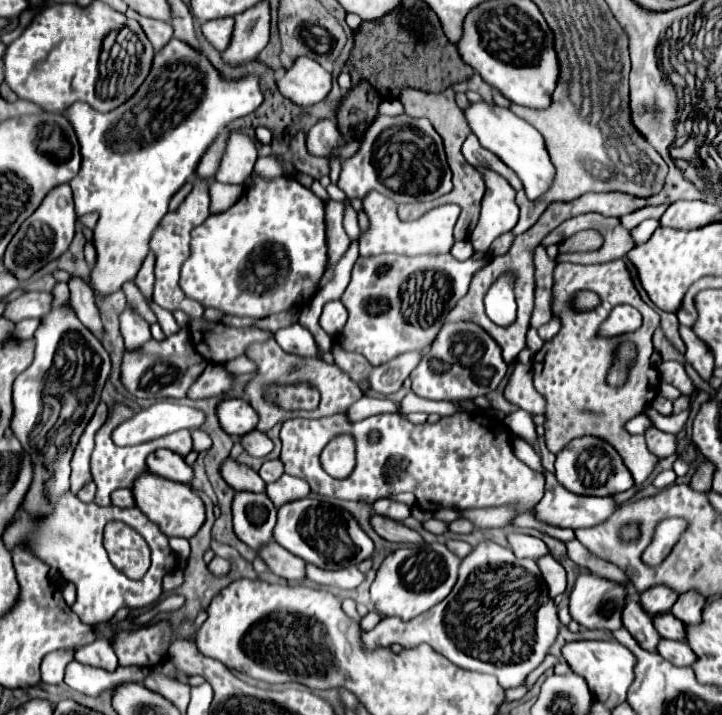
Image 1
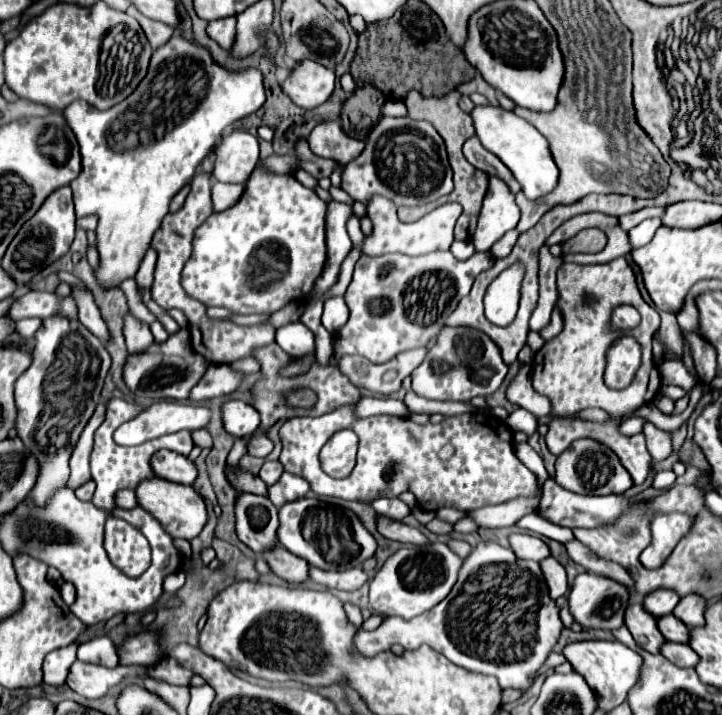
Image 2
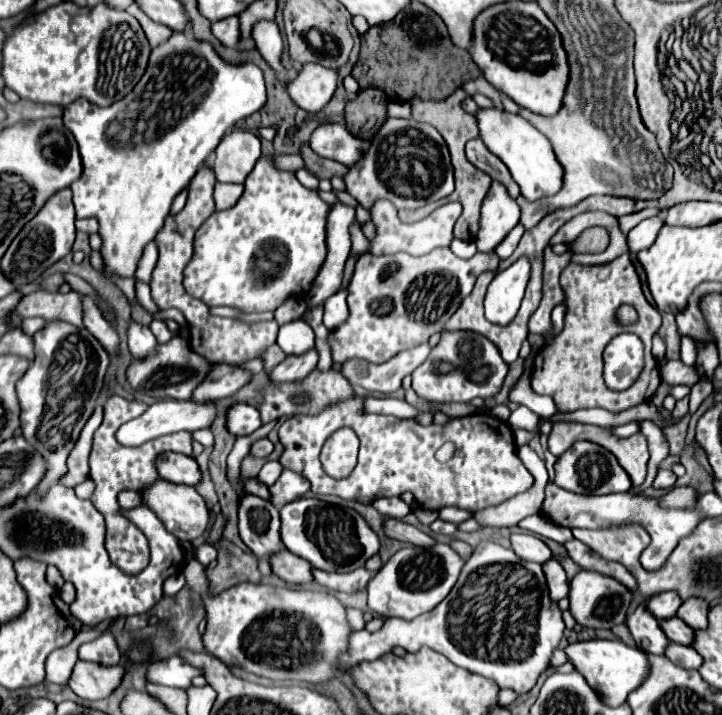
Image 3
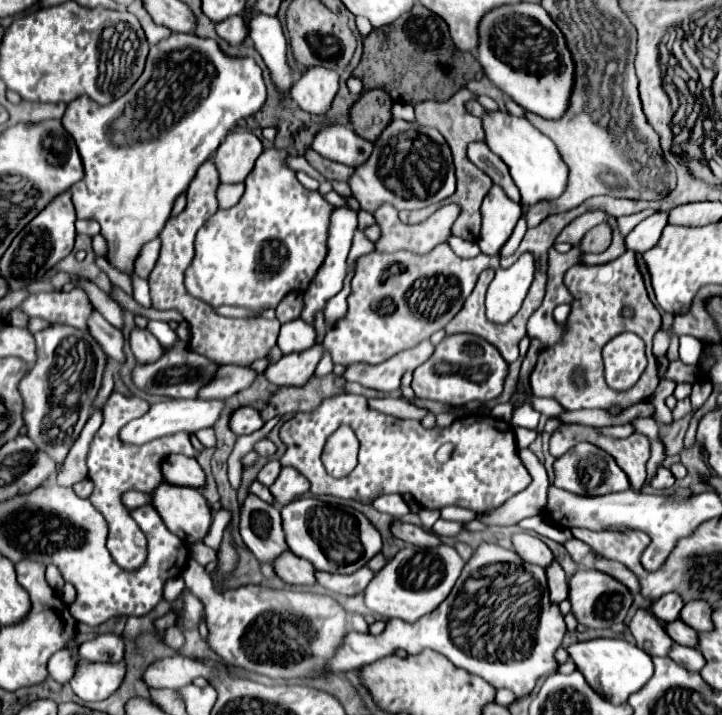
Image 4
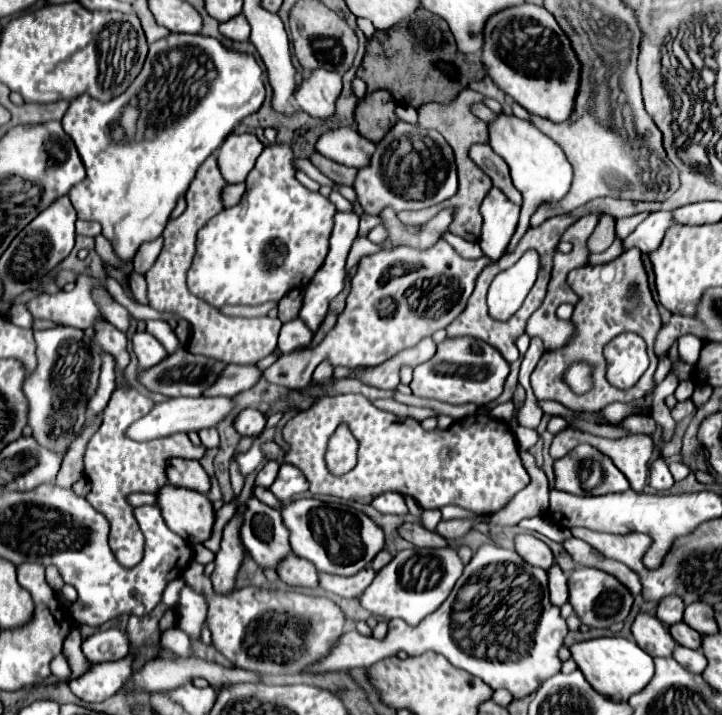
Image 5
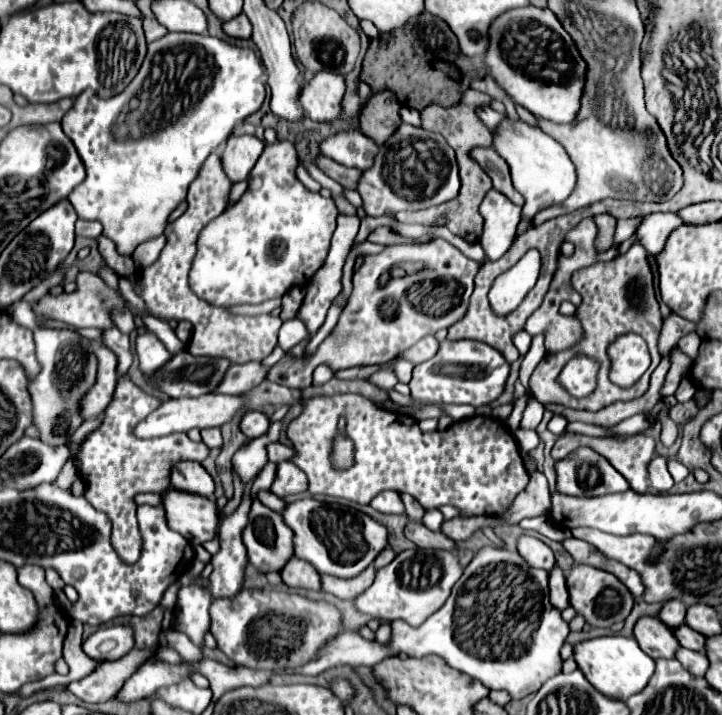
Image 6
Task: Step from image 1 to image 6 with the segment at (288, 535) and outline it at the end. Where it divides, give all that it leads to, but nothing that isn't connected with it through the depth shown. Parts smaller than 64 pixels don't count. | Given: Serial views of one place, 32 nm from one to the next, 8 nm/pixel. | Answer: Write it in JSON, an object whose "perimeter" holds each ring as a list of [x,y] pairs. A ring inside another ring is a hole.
{"perimeter":[[[302,498],[286,506],[284,522],[294,532],[294,554],[310,562],[320,574],[354,578],[364,572],[374,558],[388,546],[388,532],[374,518],[340,504],[324,504],[314,498]]]}

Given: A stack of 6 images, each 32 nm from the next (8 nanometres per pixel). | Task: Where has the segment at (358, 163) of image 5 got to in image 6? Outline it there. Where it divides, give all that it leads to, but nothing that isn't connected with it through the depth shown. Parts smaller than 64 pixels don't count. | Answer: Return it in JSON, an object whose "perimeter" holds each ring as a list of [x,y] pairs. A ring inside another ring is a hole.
{"perimeter":[[[352,130],[326,138],[320,150],[324,156],[344,166],[366,170],[370,168],[370,164],[374,164],[374,156],[378,154],[378,144],[374,144],[374,140],[370,140],[362,132]]]}

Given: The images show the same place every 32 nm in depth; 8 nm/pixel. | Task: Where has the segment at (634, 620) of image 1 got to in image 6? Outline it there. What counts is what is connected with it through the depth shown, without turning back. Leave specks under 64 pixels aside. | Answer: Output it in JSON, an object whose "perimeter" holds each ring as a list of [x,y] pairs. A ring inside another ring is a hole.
{"perimeter":[[[640,618],[634,626],[634,638],[640,648],[650,654],[654,660],[658,658],[674,658],[676,650],[680,648],[674,632],[662,624],[658,618]]]}

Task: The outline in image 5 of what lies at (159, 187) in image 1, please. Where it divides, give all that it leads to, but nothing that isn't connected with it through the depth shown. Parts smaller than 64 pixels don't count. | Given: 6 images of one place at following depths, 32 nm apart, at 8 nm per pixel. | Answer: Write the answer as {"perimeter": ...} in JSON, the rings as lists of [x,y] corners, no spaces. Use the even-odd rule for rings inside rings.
{"perimeter":[[[168,34],[150,44],[142,72],[122,96],[100,102],[90,94],[82,94],[72,100],[62,118],[62,128],[74,140],[86,166],[86,178],[70,190],[70,202],[78,218],[100,222],[102,234],[112,242],[114,252],[124,262],[132,260],[142,242],[162,236],[170,212],[176,208],[176,202],[186,196],[200,164],[224,144],[240,120],[260,110],[266,96],[262,74],[252,54],[230,50],[216,38],[202,34]]]}

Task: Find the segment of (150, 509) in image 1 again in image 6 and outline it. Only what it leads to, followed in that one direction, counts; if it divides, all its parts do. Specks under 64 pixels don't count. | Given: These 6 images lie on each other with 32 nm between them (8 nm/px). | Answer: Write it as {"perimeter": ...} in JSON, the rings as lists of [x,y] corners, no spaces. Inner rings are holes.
{"perimeter":[[[168,490],[162,496],[168,526],[180,532],[192,546],[200,546],[218,536],[220,510],[216,500],[204,496]]]}

